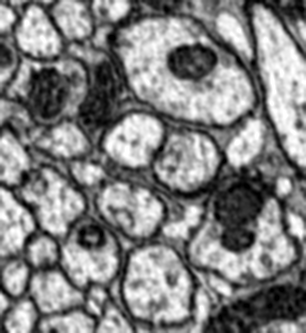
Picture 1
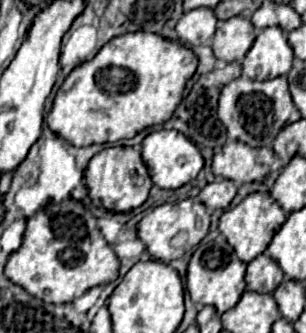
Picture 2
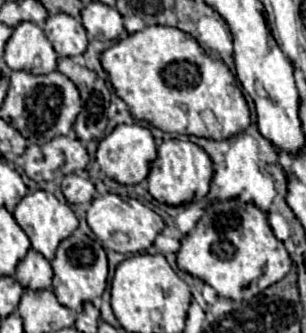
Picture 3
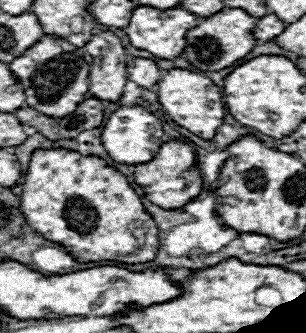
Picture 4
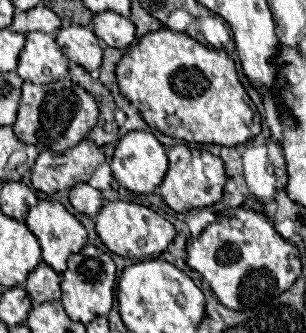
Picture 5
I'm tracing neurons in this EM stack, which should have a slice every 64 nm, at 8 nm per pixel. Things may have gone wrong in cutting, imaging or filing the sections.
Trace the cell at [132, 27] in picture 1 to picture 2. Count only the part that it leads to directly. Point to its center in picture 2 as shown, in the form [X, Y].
[136, 80]

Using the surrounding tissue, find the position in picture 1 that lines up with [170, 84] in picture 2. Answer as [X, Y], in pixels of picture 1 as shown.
[137, 65]

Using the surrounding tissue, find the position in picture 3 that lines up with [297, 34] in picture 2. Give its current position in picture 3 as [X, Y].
[0, 28]

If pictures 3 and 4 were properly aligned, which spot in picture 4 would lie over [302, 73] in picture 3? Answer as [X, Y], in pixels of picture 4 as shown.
[129, 326]

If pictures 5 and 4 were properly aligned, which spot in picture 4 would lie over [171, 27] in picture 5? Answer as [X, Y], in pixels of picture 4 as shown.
[23, 220]

